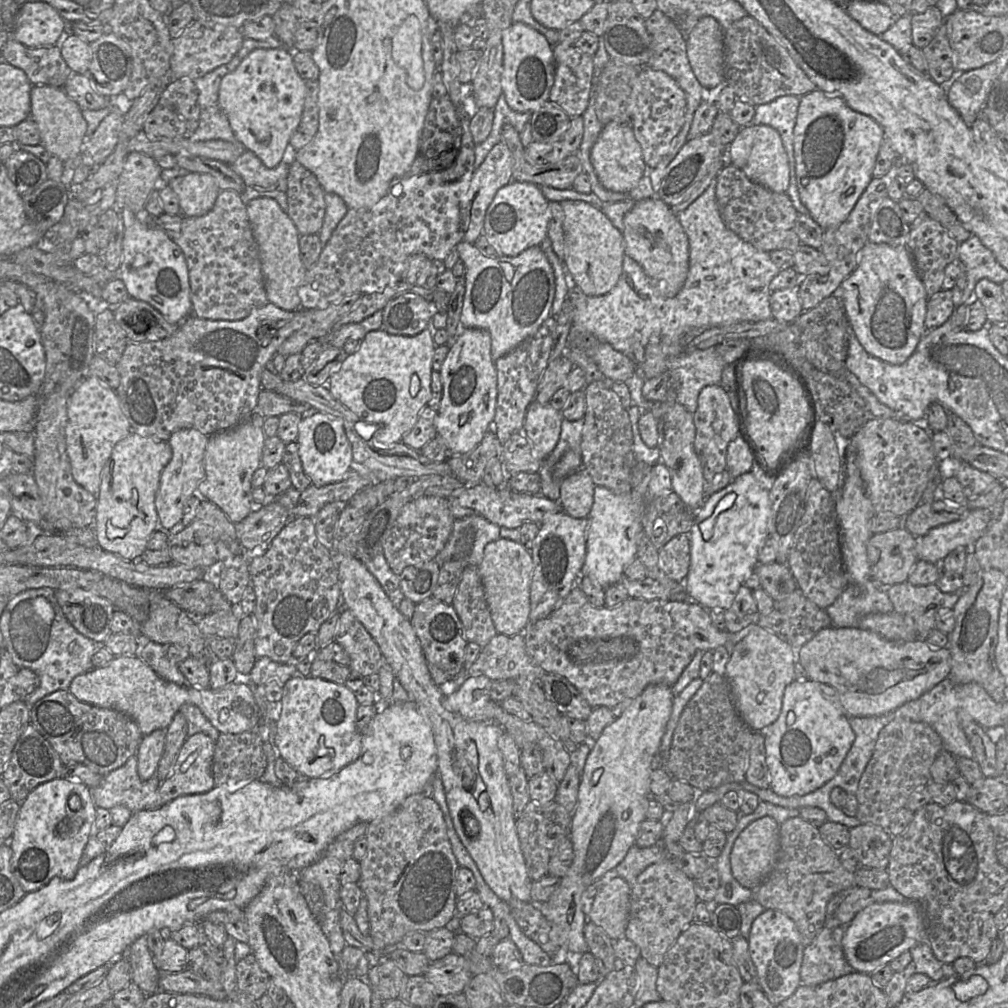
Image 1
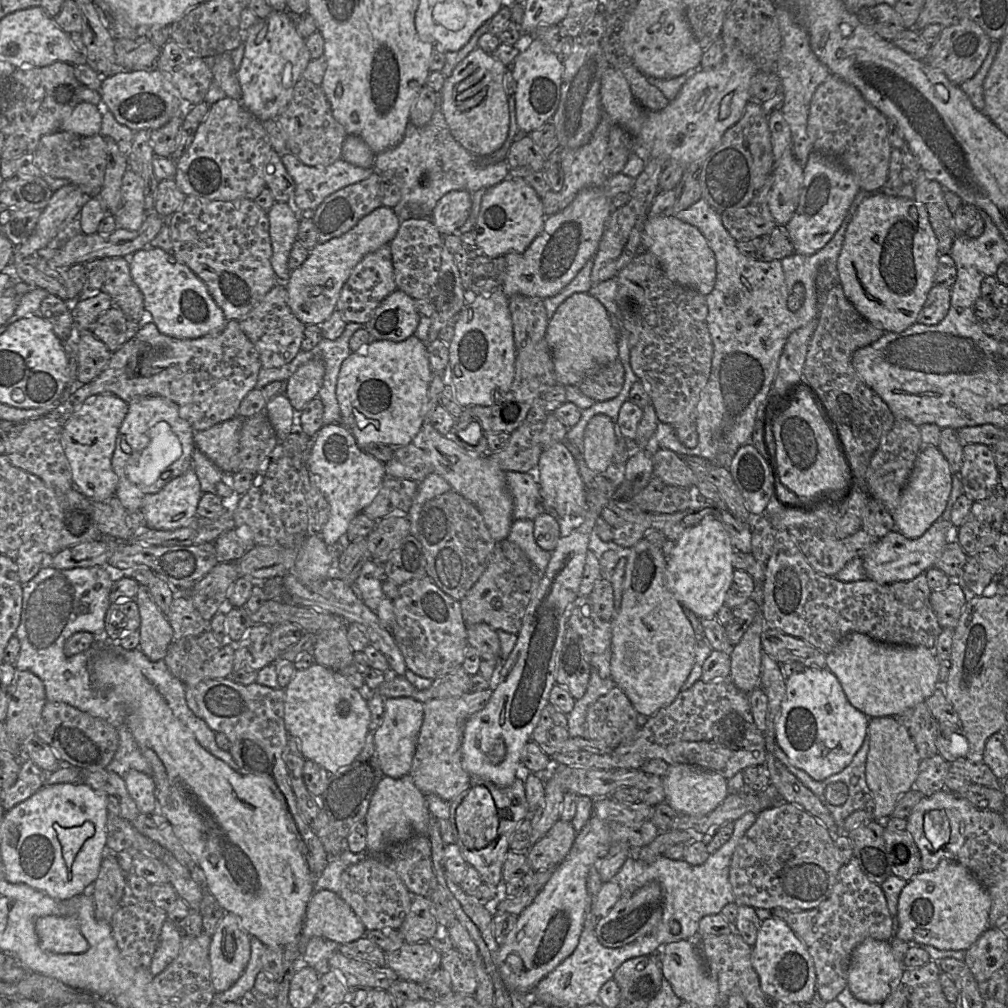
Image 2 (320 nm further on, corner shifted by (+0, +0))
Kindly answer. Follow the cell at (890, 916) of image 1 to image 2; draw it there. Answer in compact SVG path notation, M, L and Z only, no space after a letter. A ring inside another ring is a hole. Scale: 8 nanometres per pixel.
M943 859L939 862L937 867L931 871L920 871L910 879L905 887L902 889L897 907L896 919L893 917L893 935L898 939L903 940L909 944L909 947L920 947L919 945L931 945L940 950L967 950L975 941L980 937L980 935L989 928L989 912L991 908L991 898L982 886L982 884L977 880L973 873L963 866L961 863L951 860Z

